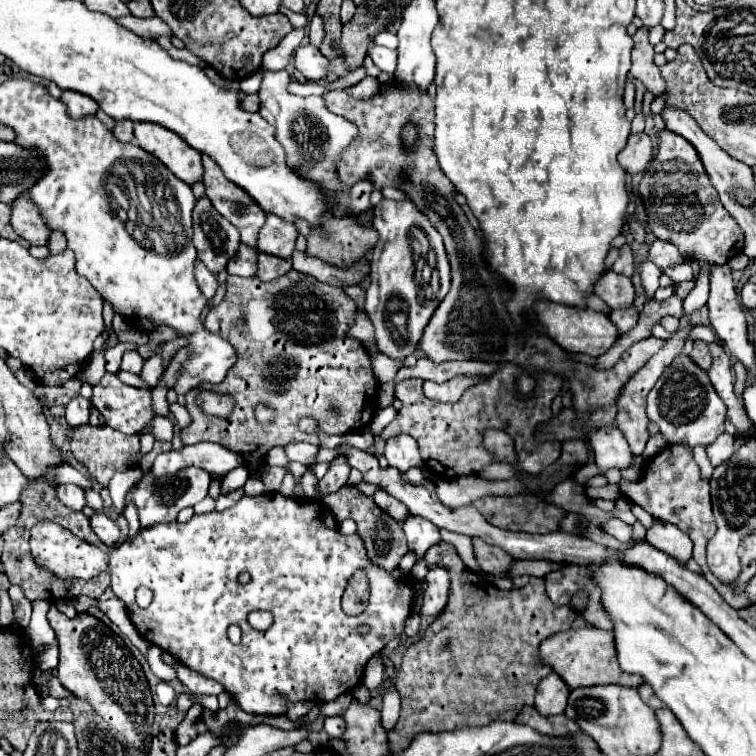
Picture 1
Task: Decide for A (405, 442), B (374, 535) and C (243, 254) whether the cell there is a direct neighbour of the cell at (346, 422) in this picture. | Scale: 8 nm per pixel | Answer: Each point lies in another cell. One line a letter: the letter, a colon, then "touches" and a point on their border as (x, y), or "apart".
A: apart
B: apart
C: touches (241, 276)

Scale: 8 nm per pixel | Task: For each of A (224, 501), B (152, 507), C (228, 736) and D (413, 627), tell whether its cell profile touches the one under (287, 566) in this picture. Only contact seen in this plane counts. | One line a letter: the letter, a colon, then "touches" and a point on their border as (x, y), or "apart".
A: touches (229, 507)
B: touches (158, 524)
C: touches (243, 709)
D: touches (404, 623)

